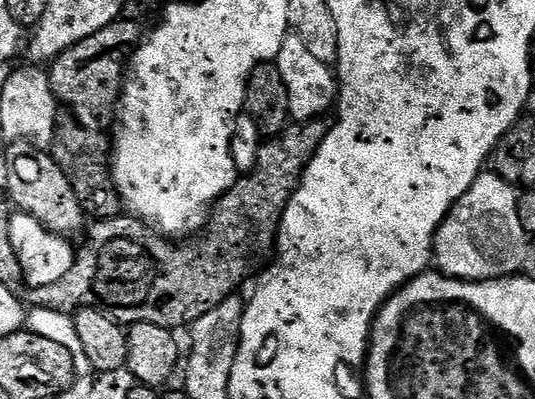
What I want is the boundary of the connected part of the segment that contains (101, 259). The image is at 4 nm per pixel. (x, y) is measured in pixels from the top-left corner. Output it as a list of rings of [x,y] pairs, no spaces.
[[[321,118],[292,122],[278,135],[267,137],[259,145],[253,168],[241,175],[236,185],[225,196],[220,197],[211,209],[202,232],[204,241],[201,244],[173,242],[131,214],[121,214],[112,220],[95,221],[87,229],[88,241],[85,242],[84,249],[81,247],[77,251],[74,266],[70,266],[70,270],[66,270],[66,275],[58,278],[58,282],[45,288],[31,289],[27,293],[27,303],[41,304],[52,312],[69,314],[75,314],[81,308],[93,308],[105,312],[111,320],[125,326],[150,322],[154,326],[180,330],[182,326],[184,328],[192,325],[196,319],[209,314],[210,310],[214,310],[223,300],[237,295],[241,291],[239,288],[252,275],[253,279],[273,255],[280,219],[284,217],[286,206],[296,193],[296,188],[300,185],[304,171],[314,158],[318,146],[322,146],[326,138],[330,127],[329,121],[326,121],[327,119]]]

